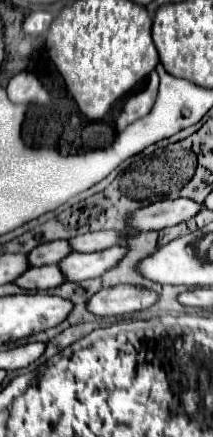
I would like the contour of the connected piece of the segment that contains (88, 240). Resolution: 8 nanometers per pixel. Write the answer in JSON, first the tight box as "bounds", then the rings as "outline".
{"bounds":[68,232,120,252],"outline":[[[88,232],[70,238],[68,244],[72,252],[98,252],[118,244],[118,240],[120,240],[118,232]]]}

